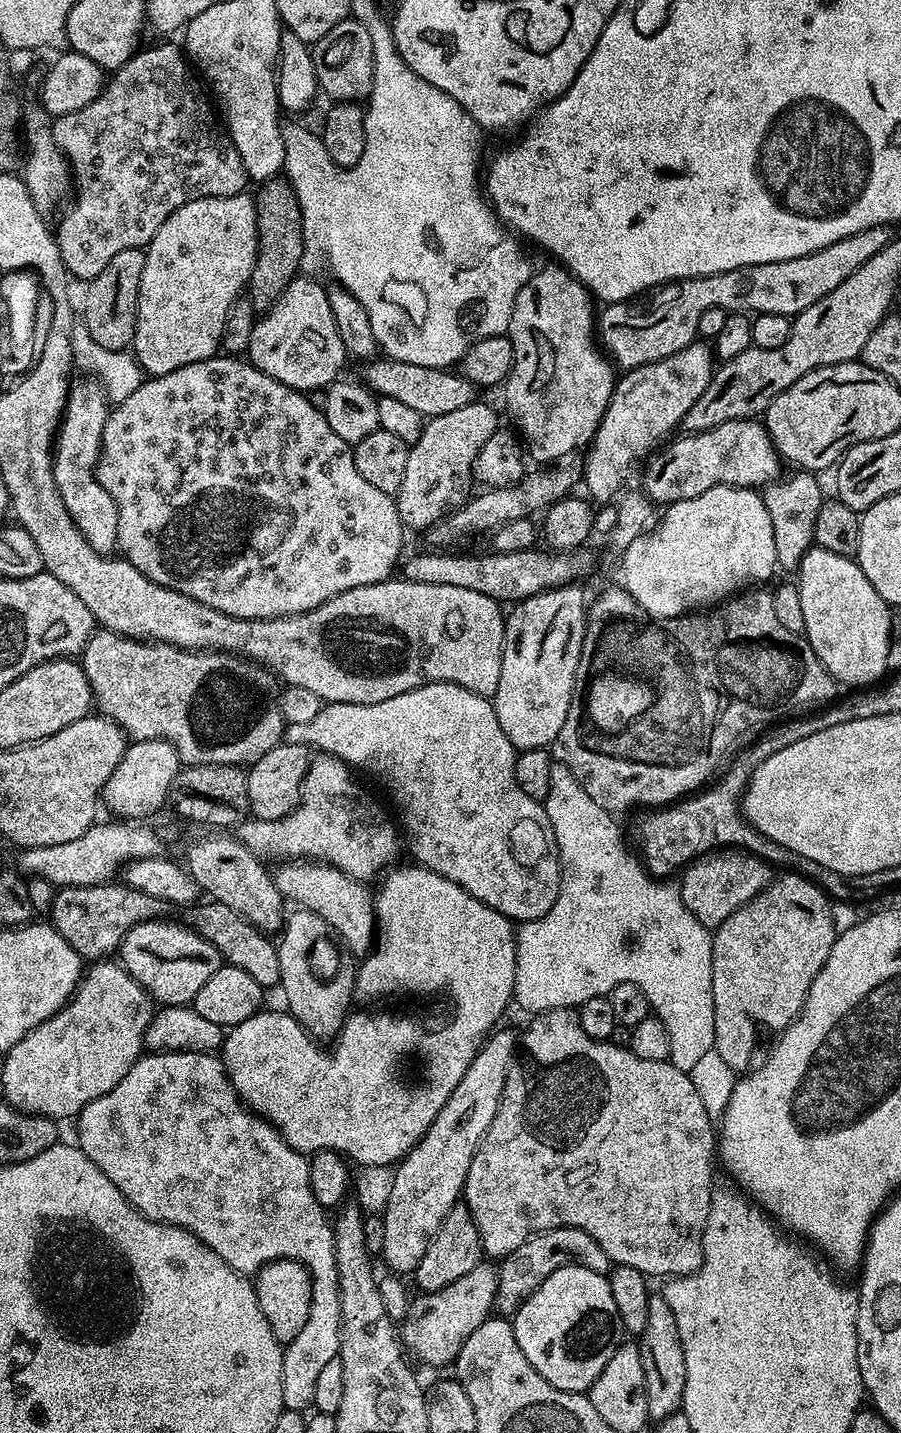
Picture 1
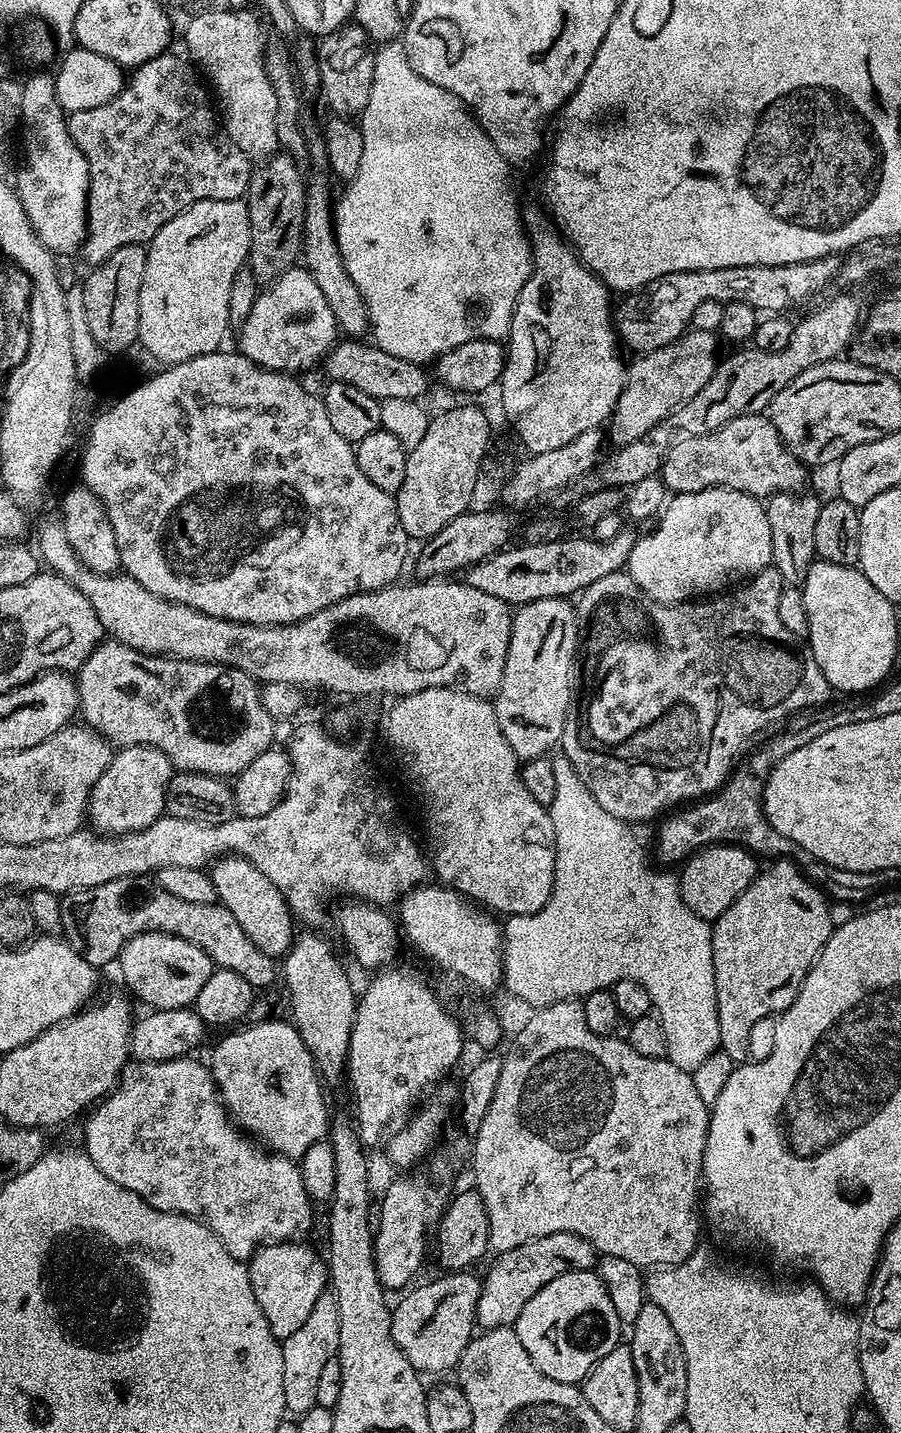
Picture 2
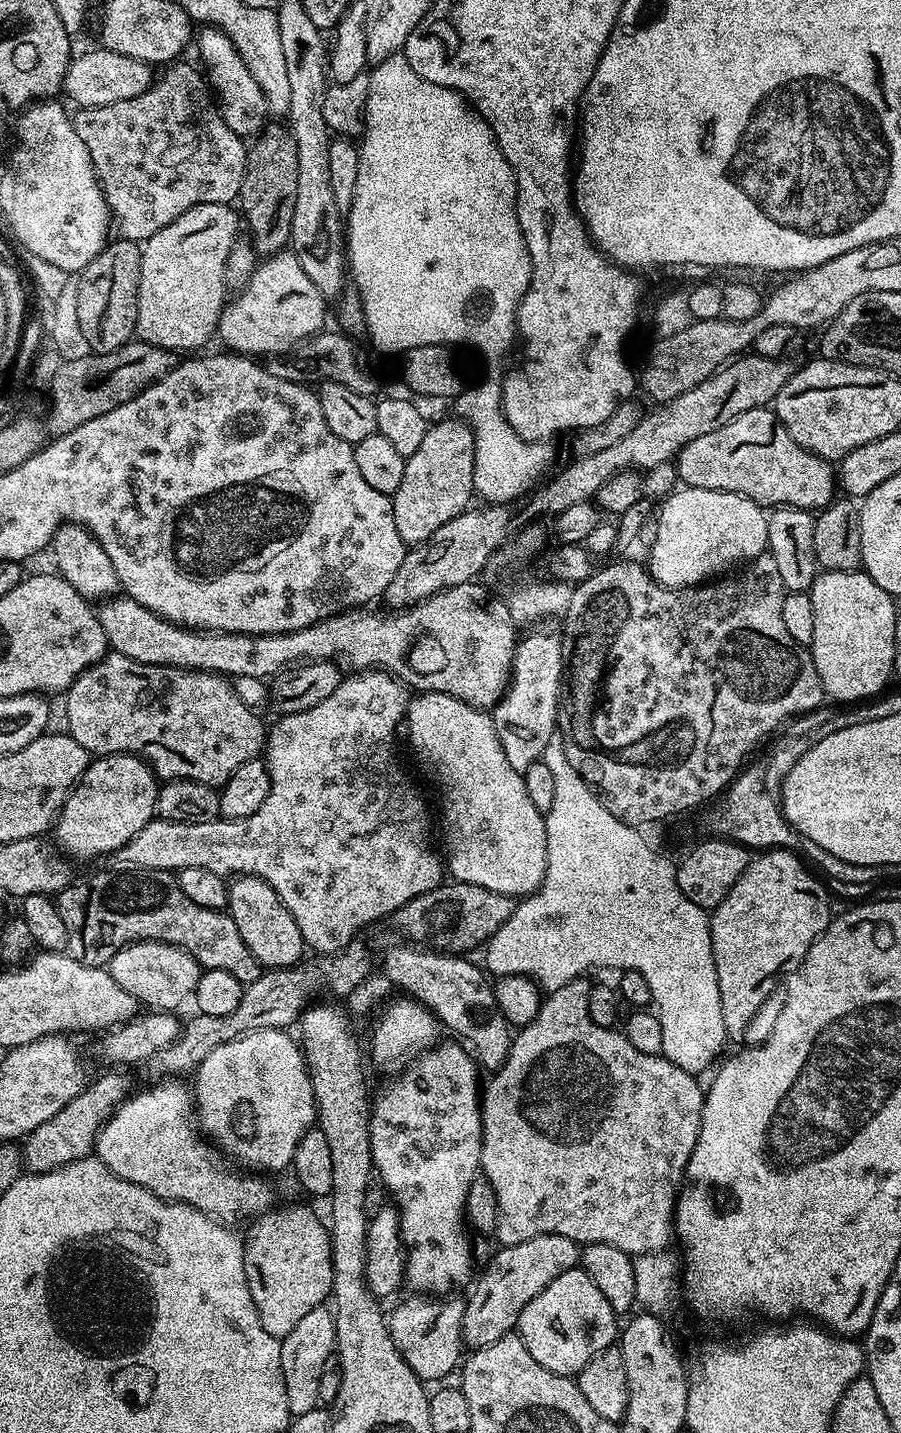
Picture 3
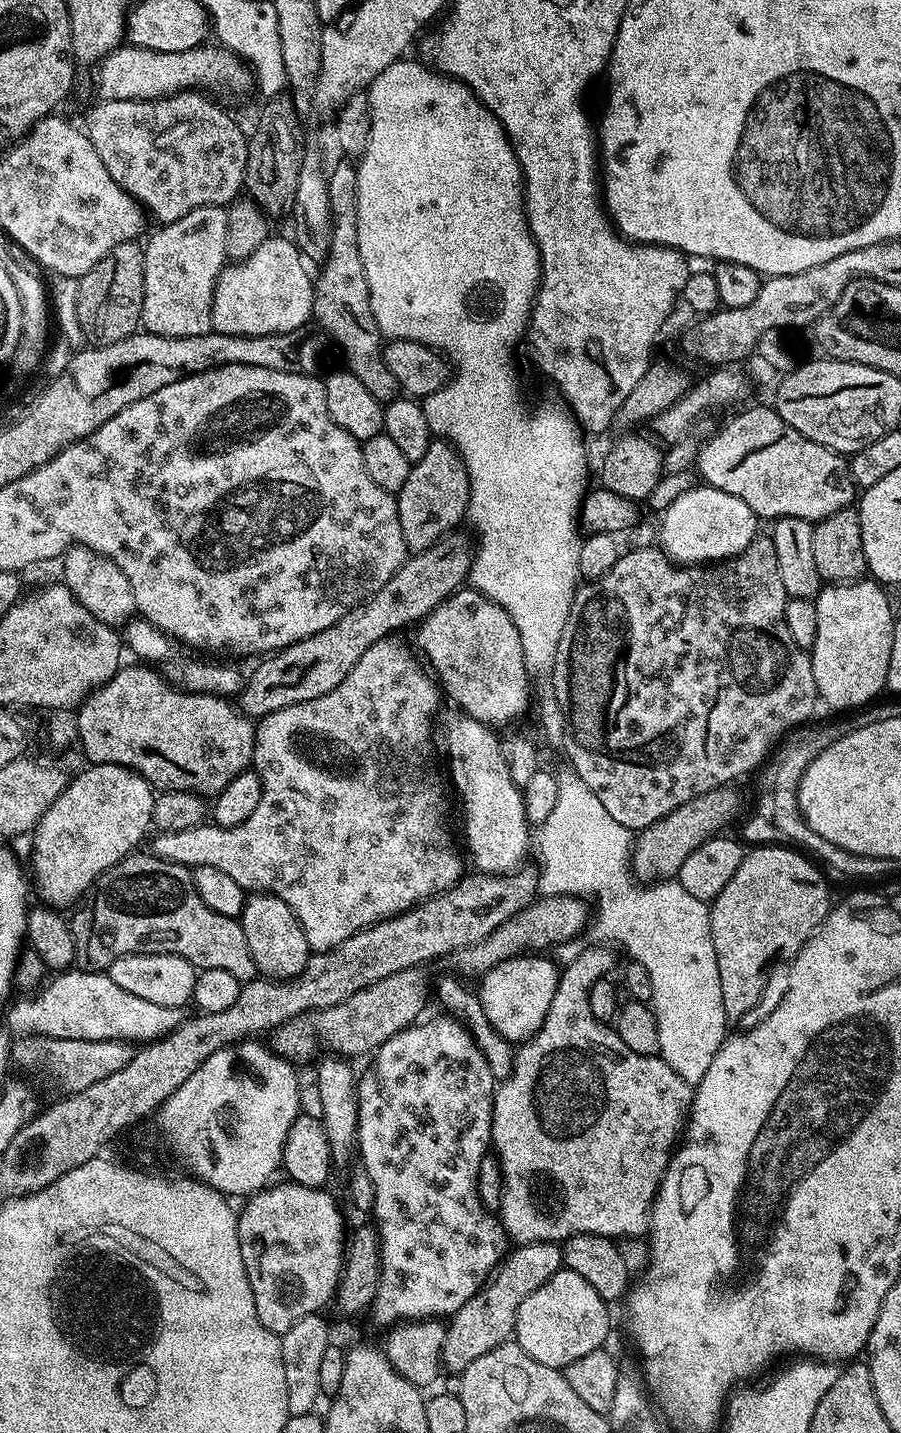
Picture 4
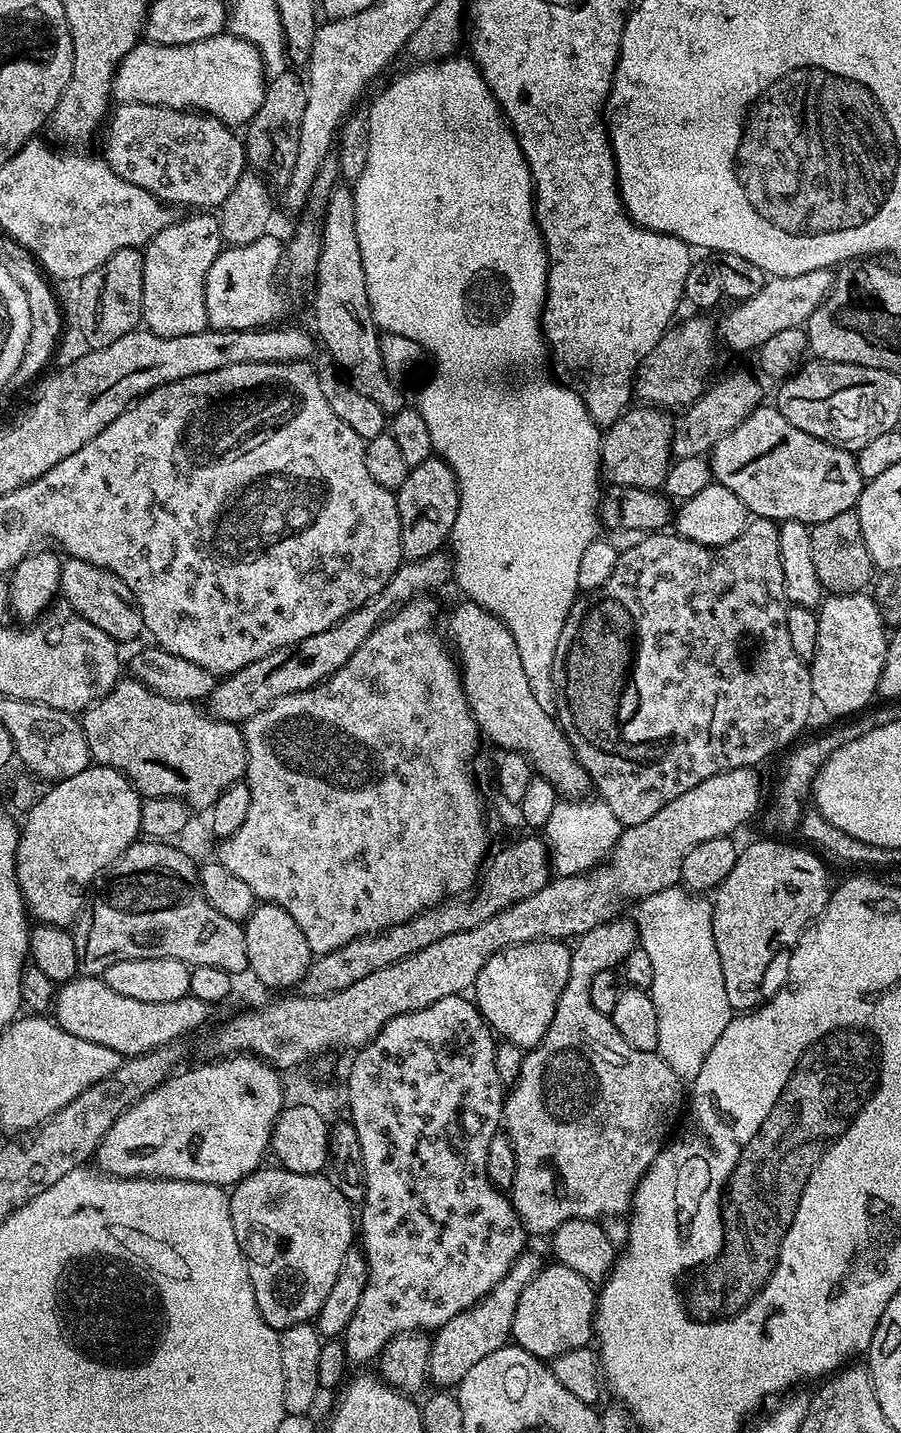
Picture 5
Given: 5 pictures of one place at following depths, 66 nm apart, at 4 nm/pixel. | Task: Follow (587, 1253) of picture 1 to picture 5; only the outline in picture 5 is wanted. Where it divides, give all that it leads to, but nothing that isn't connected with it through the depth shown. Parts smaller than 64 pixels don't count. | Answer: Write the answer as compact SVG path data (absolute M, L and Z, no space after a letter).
M525 1250L516 1259L514 1266L486 1294L475 1304L470 1306L462 1314L450 1318L446 1326L435 1329L431 1337L432 1349L430 1350L430 1362L428 1363L428 1380L436 1383L435 1387L440 1390L452 1390L466 1378L466 1374L477 1362L482 1362L486 1354L494 1354L494 1350L504 1347L509 1343L512 1335L512 1323L514 1322L514 1310L518 1306L518 1298L522 1298L522 1290L535 1278L542 1267L542 1260Z

